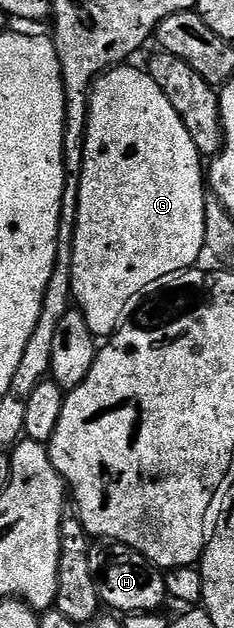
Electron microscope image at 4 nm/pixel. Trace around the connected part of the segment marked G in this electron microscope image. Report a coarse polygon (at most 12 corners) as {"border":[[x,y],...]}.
{"border":[[144,68],[101,74],[73,295],[108,339],[206,252],[207,173]]}

